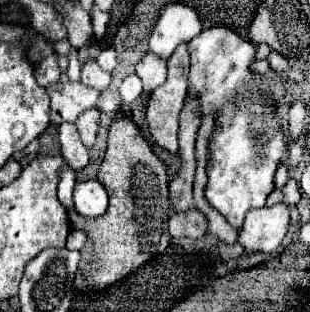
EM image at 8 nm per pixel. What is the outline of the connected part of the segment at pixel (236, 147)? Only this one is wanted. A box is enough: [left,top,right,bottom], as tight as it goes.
[188,26,286,228]

